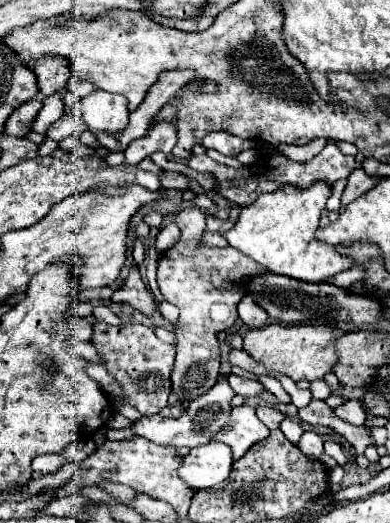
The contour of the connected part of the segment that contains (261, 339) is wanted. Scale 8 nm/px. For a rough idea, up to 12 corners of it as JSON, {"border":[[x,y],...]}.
{"border":[[269,323],[245,351],[293,381],[337,363],[335,325]]}

